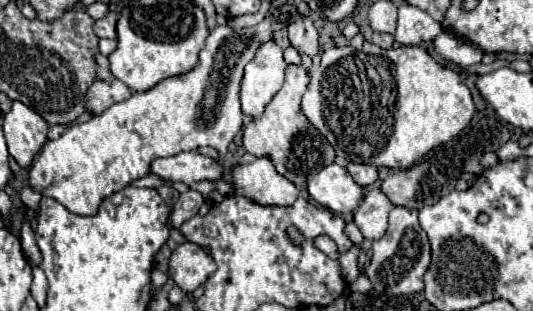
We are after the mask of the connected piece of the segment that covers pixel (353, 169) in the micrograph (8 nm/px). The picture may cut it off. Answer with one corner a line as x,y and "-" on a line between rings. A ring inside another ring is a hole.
347,163
347,171
361,187
369,187
377,181
377,167
375,165
363,165
363,163

